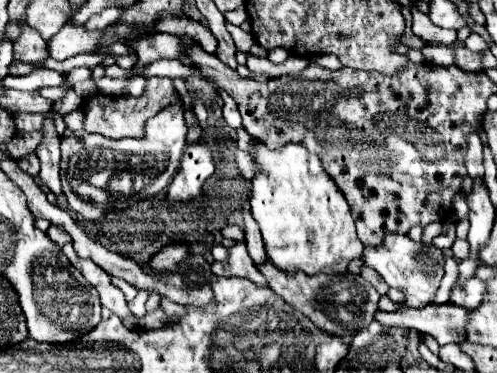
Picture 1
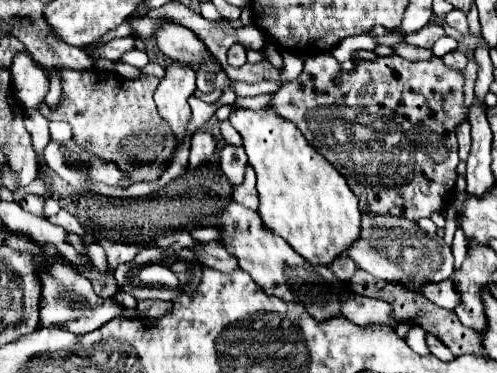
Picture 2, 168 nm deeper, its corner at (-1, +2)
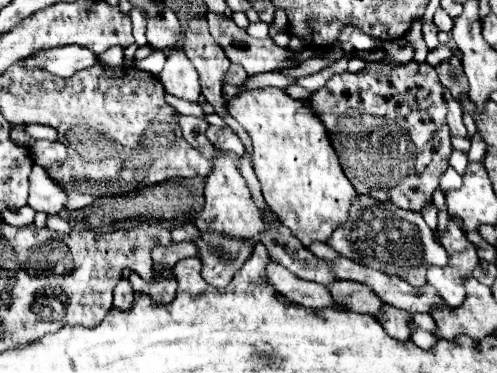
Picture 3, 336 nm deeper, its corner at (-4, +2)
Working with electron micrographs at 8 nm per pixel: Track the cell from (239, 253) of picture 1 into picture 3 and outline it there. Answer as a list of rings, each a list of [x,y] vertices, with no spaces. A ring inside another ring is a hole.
[[[176,242],[168,246],[158,246],[156,252],[152,252],[156,272],[172,270],[182,258],[190,256],[198,256],[198,246],[194,242]]]

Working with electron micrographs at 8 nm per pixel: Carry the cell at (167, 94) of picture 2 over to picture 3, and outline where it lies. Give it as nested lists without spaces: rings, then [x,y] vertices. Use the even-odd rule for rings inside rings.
[[[172,50],[168,52],[166,58],[166,66],[160,72],[160,82],[164,84],[166,92],[188,100],[188,102],[196,102],[200,96],[200,84],[198,84],[198,72],[196,68],[190,64],[188,56],[184,56],[182,50]]]

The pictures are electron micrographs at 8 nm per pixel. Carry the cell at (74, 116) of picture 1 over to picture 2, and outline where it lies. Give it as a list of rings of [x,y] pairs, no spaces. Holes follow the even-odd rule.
[[[51,122],[51,140],[55,142],[67,142],[71,138],[71,128],[69,124],[61,124],[61,122]]]

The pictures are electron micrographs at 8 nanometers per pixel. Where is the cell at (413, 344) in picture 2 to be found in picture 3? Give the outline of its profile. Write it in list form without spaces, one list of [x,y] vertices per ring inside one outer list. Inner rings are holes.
[[[386,306],[382,314],[376,314],[376,318],[382,322],[384,330],[400,340],[410,340],[412,334],[412,314],[406,310],[398,310],[394,306]]]

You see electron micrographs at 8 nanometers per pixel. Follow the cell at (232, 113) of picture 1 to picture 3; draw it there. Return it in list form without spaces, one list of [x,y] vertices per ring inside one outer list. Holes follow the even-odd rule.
[[[280,88],[246,90],[228,102],[228,110],[252,138],[252,168],[262,184],[266,204],[304,246],[326,242],[340,224],[348,222],[350,206],[358,194],[344,176],[322,122],[308,112],[302,100],[286,96]]]

